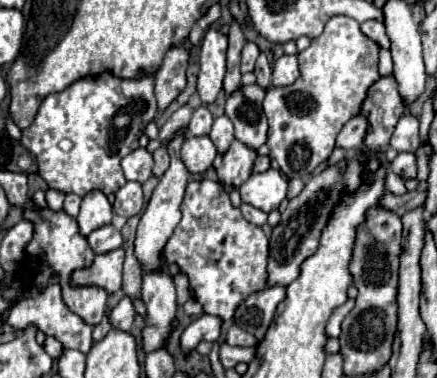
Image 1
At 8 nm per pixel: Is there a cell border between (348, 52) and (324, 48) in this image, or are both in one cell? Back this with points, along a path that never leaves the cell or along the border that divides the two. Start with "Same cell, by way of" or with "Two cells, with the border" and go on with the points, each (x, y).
Same cell, by way of (330, 63)

